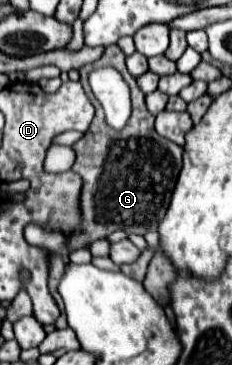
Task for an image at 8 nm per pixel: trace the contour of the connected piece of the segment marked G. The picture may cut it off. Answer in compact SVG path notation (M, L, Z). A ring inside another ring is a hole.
M109 45L99 61L83 65L79 69L79 75L81 75L79 83L83 85L89 101L95 105L95 117L91 123L91 129L73 145L77 159L71 171L81 175L83 179L81 197L79 197L81 223L77 229L73 229L65 237L67 251L87 247L95 239L107 237L117 229L123 229L127 233L131 231L137 235L143 235L145 231L155 231L169 207L171 193L181 169L181 155L183 155L183 147L159 137L159 133L153 129L155 117L147 111L145 95L139 91L135 79L129 75L125 67L125 55L117 45ZM105 65L115 67L131 89L133 113L123 131L109 131L103 119L103 109L99 107L99 101L93 97L87 83L87 73L95 67L105 67Z

